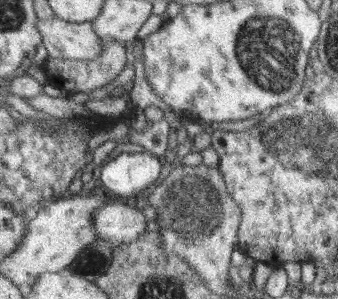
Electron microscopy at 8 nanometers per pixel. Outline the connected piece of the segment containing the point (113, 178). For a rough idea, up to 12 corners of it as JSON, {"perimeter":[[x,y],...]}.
{"perimeter":[[148,151],[122,152],[102,166],[107,194],[133,199],[157,181]]}

